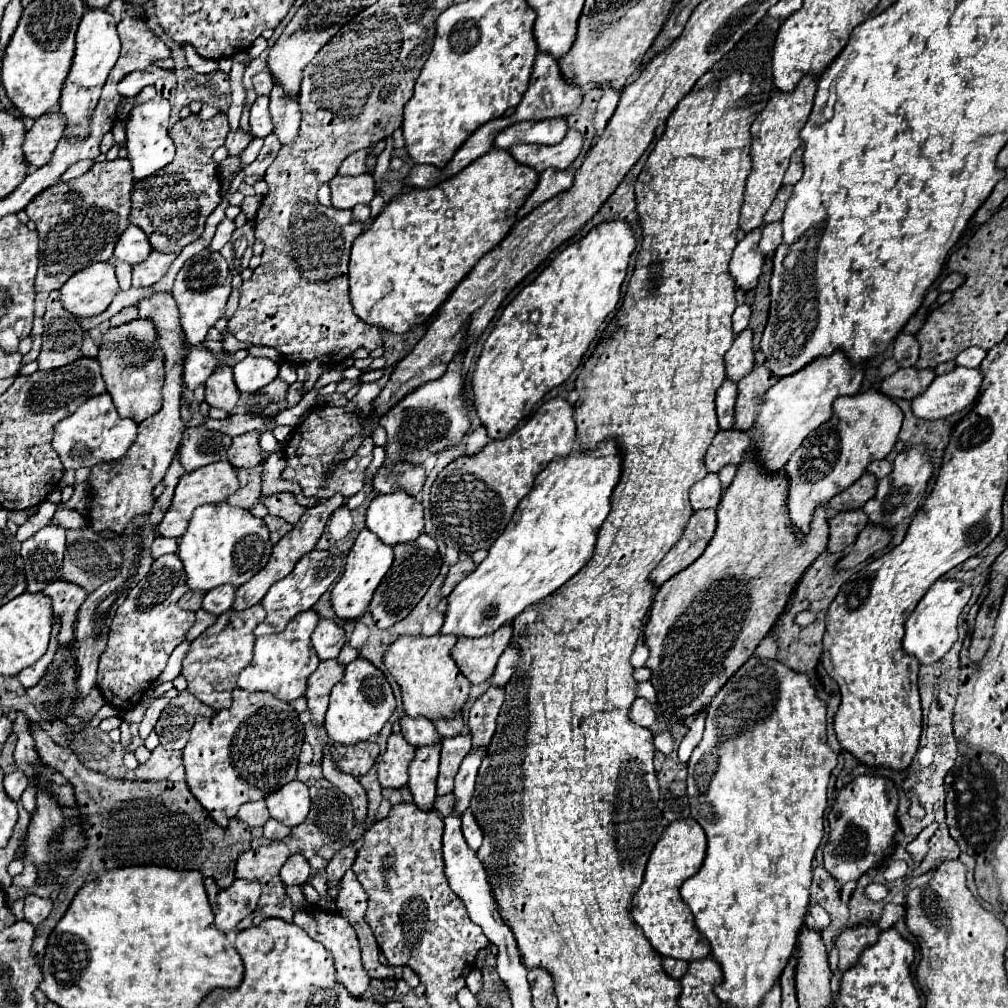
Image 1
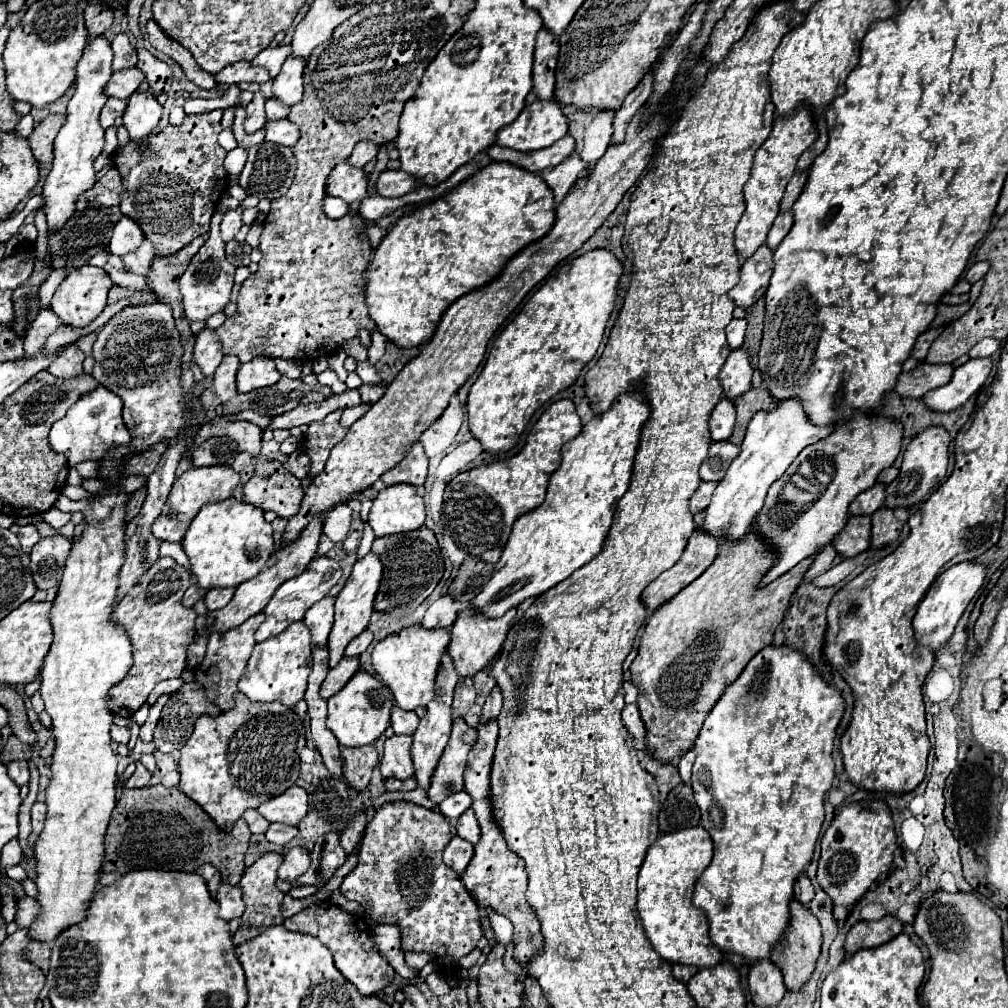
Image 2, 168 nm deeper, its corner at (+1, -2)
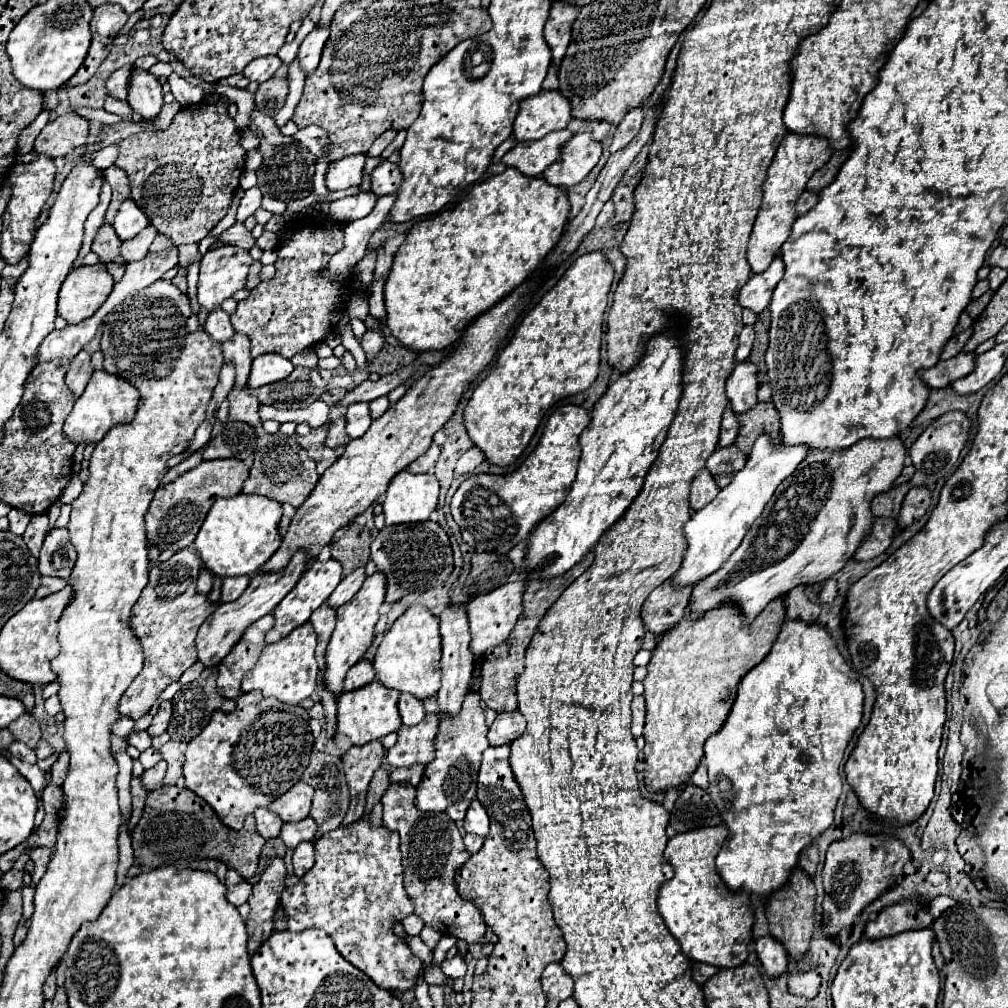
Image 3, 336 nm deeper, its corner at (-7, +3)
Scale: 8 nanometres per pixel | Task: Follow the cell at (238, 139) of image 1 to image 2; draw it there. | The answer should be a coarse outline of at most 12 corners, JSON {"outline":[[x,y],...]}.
{"outline":[[261,92],[247,104],[245,132],[257,132],[265,124],[265,96]]}

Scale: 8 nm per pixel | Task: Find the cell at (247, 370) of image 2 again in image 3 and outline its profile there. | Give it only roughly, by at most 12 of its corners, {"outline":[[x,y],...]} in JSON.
{"outline":[[279,353],[253,361],[249,387],[285,379],[293,363]]}

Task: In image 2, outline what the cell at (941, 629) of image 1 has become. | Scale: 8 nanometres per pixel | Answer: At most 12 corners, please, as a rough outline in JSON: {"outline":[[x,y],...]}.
{"outline":[[985,566],[945,570],[919,602],[913,630],[937,652],[953,634]]}

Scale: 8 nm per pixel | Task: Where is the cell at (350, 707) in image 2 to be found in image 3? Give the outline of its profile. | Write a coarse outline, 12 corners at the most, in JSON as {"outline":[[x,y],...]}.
{"outline":[[379,681],[345,691],[337,731],[353,745],[403,725],[399,693]]}

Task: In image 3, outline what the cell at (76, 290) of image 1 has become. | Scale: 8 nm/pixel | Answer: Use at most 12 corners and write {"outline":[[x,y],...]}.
{"outline":[[105,263],[71,269],[57,311],[81,323],[105,303],[113,277]]}

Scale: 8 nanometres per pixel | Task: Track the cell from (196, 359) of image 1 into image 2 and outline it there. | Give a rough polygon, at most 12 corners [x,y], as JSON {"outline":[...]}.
{"outline":[[213,330],[197,334],[193,362],[213,376],[223,358]]}

